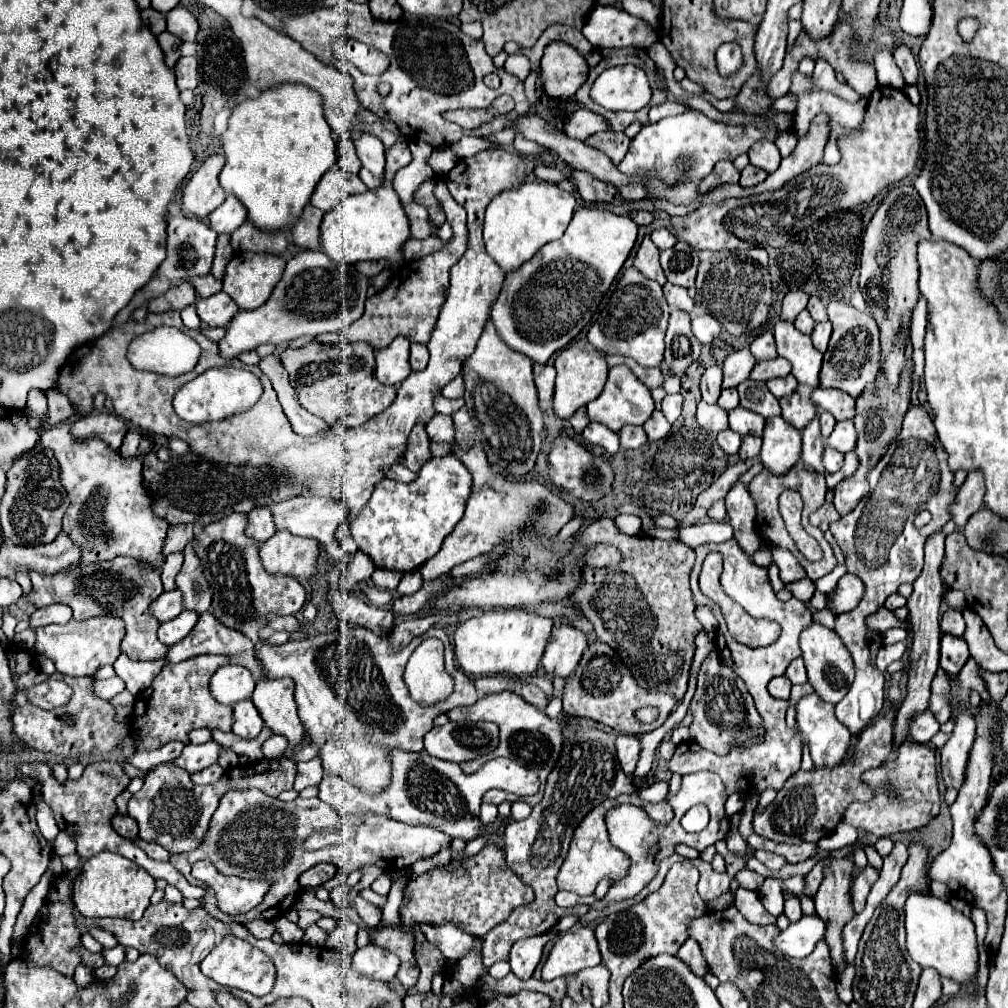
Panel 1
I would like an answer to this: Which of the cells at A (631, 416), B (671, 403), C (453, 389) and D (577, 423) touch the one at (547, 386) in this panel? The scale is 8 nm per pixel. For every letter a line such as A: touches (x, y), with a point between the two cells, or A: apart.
A: apart
B: apart
C: apart
D: apart

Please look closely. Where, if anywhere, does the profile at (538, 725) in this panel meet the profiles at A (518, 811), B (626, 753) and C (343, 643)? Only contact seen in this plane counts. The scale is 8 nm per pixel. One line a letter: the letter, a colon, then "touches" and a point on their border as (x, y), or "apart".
A: touches (527, 803)
B: apart
C: touches (462, 706)

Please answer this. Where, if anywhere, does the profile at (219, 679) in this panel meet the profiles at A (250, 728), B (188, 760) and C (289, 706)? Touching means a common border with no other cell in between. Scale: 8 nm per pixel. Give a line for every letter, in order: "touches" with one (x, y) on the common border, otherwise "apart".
A: touches (240, 701)
B: apart
C: touches (253, 690)

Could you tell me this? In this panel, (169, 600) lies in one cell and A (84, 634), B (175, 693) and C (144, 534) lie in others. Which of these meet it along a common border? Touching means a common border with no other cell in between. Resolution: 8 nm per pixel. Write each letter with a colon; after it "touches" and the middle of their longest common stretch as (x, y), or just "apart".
A: apart
B: apart
C: apart

